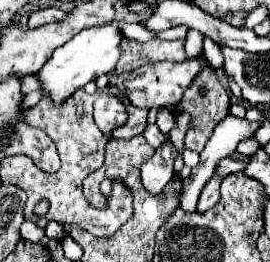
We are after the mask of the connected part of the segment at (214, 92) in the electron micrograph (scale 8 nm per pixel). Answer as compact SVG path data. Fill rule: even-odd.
M206 66L186 90L180 108L192 116L192 124L186 132L186 148L200 152L210 140L214 126L224 120L228 112L226 88L210 66ZM200 88L204 88L206 94L200 94Z

